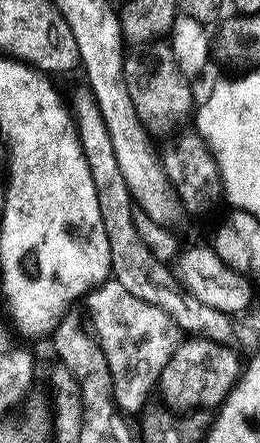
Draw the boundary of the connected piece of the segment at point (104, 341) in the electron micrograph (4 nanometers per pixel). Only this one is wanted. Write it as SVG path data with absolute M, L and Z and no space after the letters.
M114 280L106 281L91 290L86 295L87 302L86 322L88 326L92 325L90 334L100 346L101 352L105 354L106 364L109 365L117 411L124 416L127 414L139 415L140 411L149 405L148 393L157 389L162 376L162 368L166 368L170 356L177 348L178 327L169 314L162 312L162 308L158 308L154 304L146 304L146 300L138 300L138 296L130 296L130 292L126 292L126 288L122 288L122 284L118 284Z

